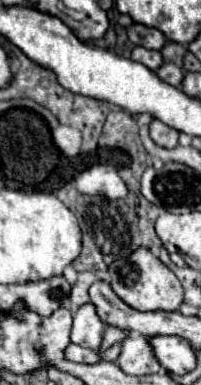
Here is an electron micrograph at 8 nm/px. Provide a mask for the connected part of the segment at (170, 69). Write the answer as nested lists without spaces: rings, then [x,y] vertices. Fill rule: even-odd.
[[[163,63],[159,69],[157,69],[157,75],[163,79],[163,81],[167,81],[169,85],[173,85],[173,87],[181,87],[181,83],[183,83],[183,69],[181,67],[177,67],[175,63]]]

